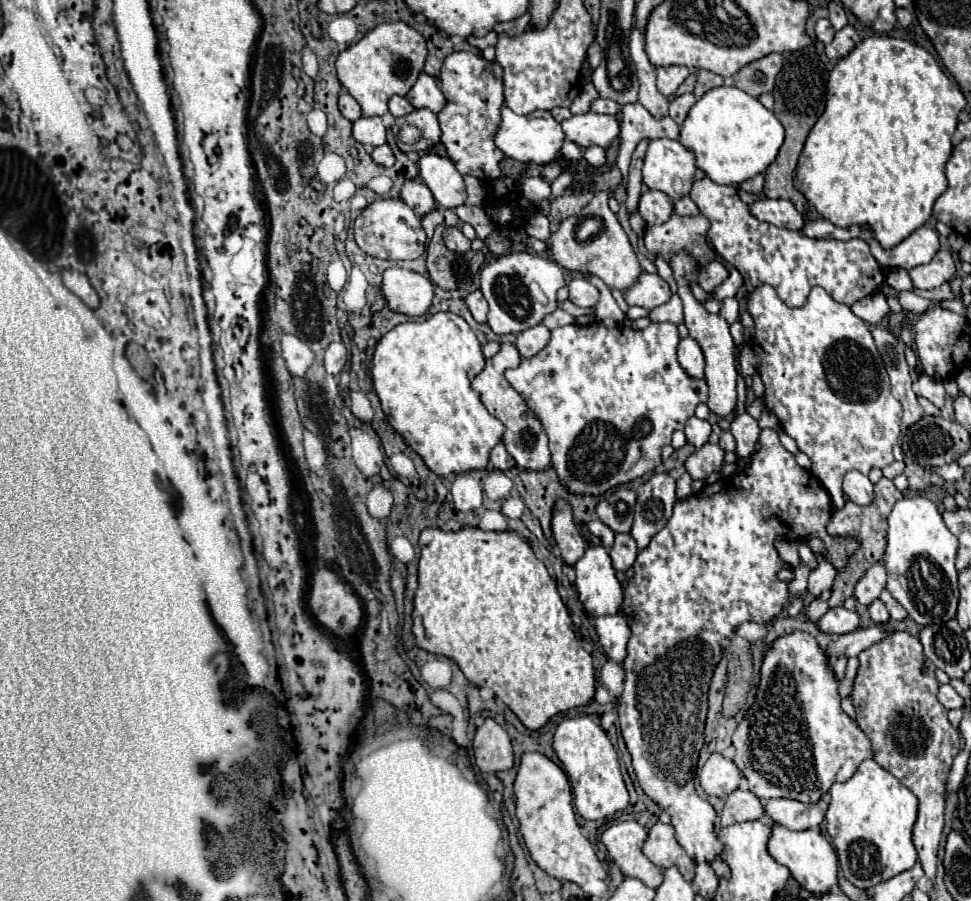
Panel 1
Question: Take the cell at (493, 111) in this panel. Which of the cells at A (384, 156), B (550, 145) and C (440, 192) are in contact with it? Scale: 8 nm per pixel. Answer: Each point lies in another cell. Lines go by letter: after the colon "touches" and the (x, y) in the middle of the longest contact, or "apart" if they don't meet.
A: apart
B: touches (497, 132)
C: touches (454, 164)

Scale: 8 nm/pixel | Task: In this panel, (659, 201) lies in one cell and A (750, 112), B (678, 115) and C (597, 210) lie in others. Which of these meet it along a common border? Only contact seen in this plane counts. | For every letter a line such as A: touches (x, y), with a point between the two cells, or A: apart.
A: apart
B: apart
C: apart

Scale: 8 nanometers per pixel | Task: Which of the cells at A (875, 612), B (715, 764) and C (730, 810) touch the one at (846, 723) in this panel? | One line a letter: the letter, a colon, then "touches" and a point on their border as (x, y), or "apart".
A: apart
B: touches (739, 770)
C: touches (753, 793)

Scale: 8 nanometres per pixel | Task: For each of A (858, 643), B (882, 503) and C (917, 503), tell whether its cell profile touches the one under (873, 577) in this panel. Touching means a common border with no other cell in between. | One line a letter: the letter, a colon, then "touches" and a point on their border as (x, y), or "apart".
A: apart
B: touches (863, 575)
C: touches (886, 571)

